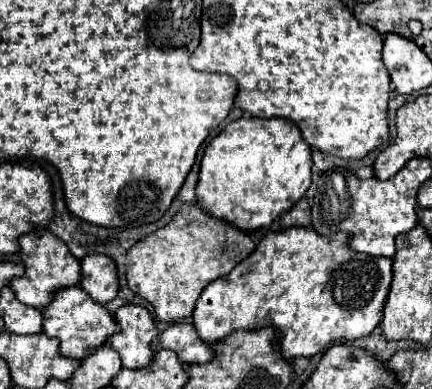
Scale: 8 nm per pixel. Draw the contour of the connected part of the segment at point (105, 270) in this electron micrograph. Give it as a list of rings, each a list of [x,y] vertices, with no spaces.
[[[87,254],[81,260],[81,282],[79,286],[99,304],[107,304],[117,296],[119,280],[117,268],[111,258],[103,254]]]

